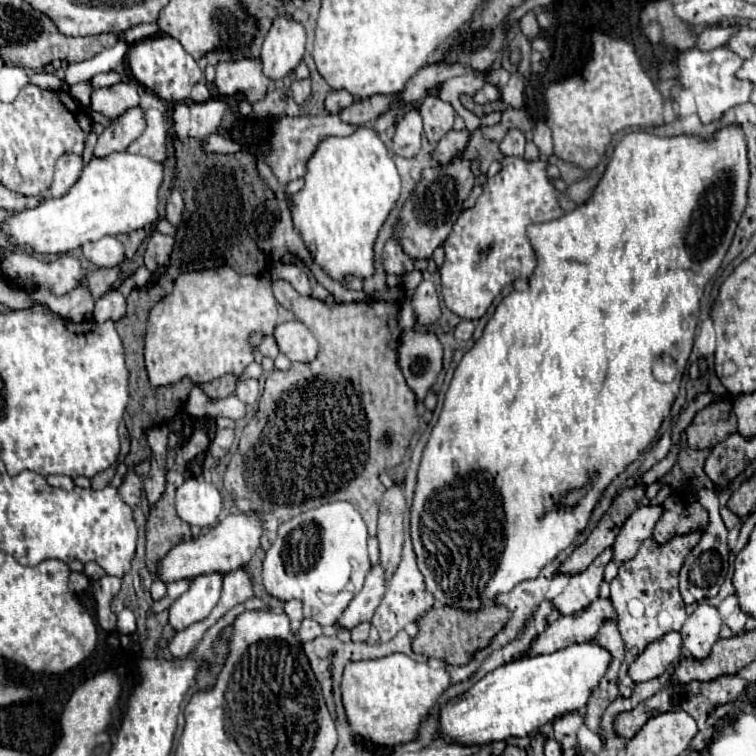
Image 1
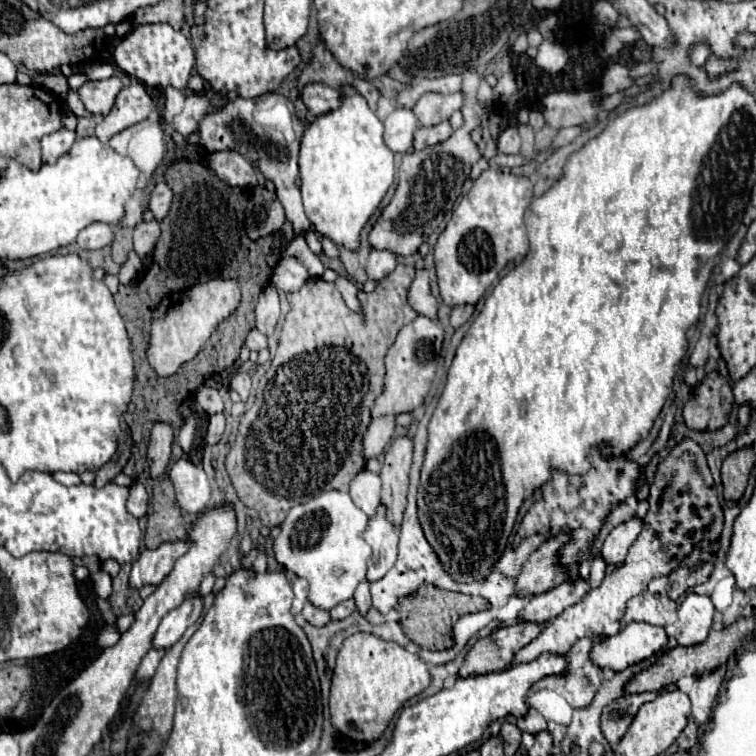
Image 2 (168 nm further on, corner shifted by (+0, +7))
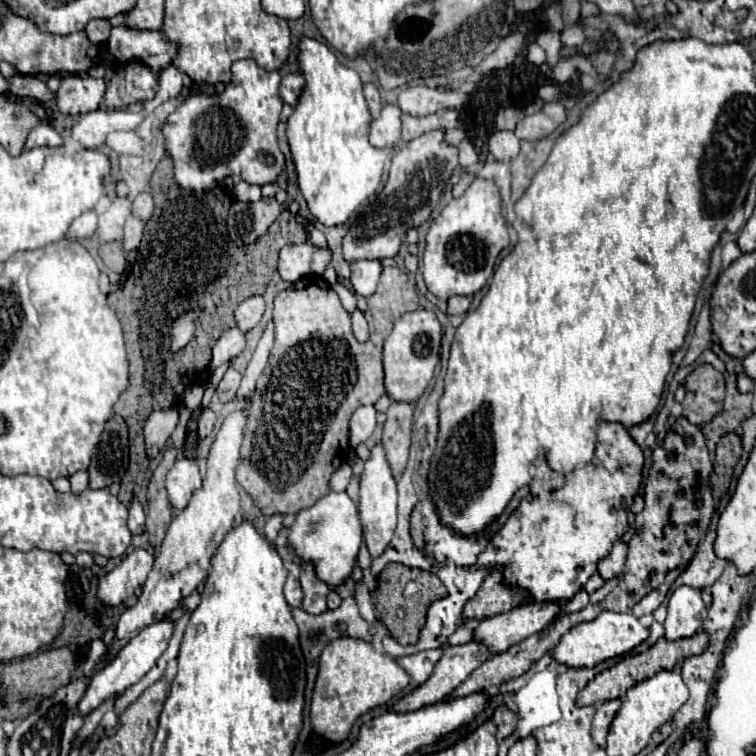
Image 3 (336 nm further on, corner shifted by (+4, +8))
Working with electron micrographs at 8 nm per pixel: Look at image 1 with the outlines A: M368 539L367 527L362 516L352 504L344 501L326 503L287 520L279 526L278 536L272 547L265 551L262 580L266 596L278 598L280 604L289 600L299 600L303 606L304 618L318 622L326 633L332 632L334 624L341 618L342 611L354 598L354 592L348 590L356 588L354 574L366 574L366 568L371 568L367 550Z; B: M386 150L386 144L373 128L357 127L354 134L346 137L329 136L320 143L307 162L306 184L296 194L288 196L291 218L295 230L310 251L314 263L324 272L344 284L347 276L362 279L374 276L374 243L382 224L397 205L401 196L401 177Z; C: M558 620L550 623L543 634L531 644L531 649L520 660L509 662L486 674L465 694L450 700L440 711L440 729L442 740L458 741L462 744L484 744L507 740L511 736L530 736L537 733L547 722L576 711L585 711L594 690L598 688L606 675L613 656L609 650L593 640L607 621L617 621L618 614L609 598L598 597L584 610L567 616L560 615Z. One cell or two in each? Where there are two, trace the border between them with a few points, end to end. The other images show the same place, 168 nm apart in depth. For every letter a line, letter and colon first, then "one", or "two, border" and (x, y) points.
A: one
B: one
C: two, border (592, 641), (572, 643), (555, 649), (550, 653), (537, 653), (526, 656)

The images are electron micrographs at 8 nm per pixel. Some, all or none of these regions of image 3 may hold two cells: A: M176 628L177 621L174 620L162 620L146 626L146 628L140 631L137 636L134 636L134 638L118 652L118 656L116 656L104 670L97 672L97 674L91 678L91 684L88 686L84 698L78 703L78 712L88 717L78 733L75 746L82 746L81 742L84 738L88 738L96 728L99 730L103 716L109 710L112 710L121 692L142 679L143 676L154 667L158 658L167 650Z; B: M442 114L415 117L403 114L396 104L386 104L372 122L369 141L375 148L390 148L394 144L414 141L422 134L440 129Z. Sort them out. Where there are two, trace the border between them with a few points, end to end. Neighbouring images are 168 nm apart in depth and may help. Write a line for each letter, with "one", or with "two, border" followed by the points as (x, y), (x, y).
A: two, border (120, 694), (116, 693), (107, 697), (88, 716)
B: two, border (402, 113), (400, 116), (400, 139), (402, 141)

